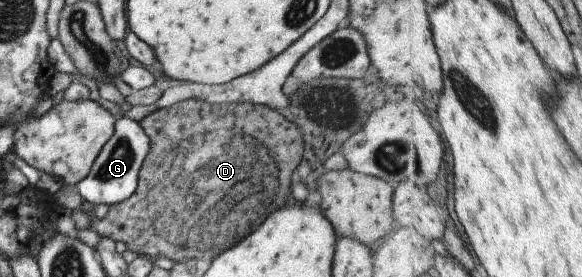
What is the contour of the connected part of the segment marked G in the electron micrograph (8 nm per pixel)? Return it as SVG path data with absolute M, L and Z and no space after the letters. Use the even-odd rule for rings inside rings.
M117 116L113 127L112 136L102 145L88 174L75 184L81 200L94 204L94 206L106 204L111 207L113 204L125 201L134 192L140 164L150 148L150 140L140 128L139 122Z

